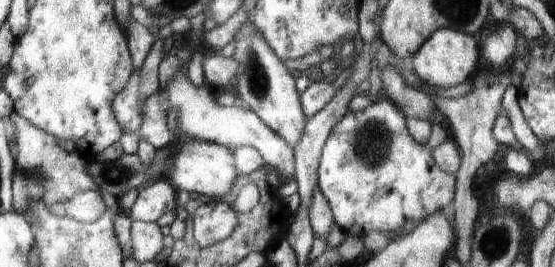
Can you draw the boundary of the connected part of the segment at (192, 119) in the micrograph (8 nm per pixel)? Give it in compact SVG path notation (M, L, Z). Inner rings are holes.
M187 73L177 75L171 82L169 82L165 89L160 89L159 91L168 94L169 107L167 114L171 108L177 108L179 114L179 124L177 129L179 137L217 143L226 146L231 152L242 146L251 146L251 148L255 147L255 150L258 150L259 154L262 154L267 167L278 175L279 180L282 182L294 180L294 150L280 136L277 136L275 131L272 131L251 109L242 109L235 105L232 107L220 106L218 101L215 101L215 98L213 98L207 89L204 89L202 86L198 89L195 88L193 84L189 82Z

